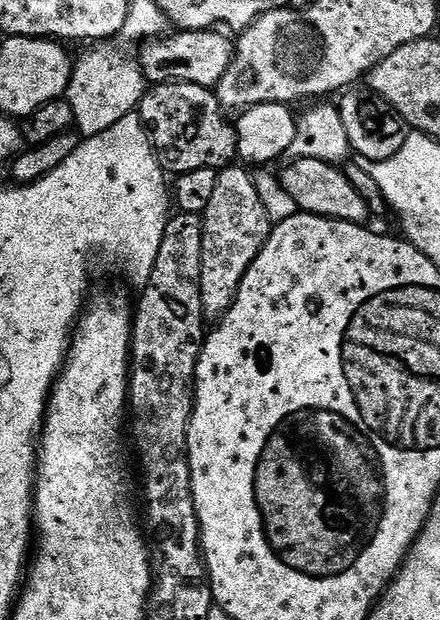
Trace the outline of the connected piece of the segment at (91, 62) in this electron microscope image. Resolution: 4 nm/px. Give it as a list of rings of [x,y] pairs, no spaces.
[[[96,44],[74,62],[66,101],[74,112],[74,126],[81,135],[106,132],[122,120],[122,116],[133,113],[144,98],[146,79],[140,63],[116,44]]]

